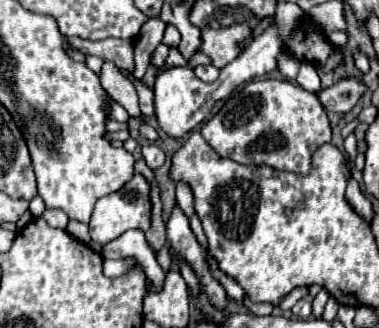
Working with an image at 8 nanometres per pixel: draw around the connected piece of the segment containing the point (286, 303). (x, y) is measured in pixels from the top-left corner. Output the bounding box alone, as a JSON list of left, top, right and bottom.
[279,287,309,310]

